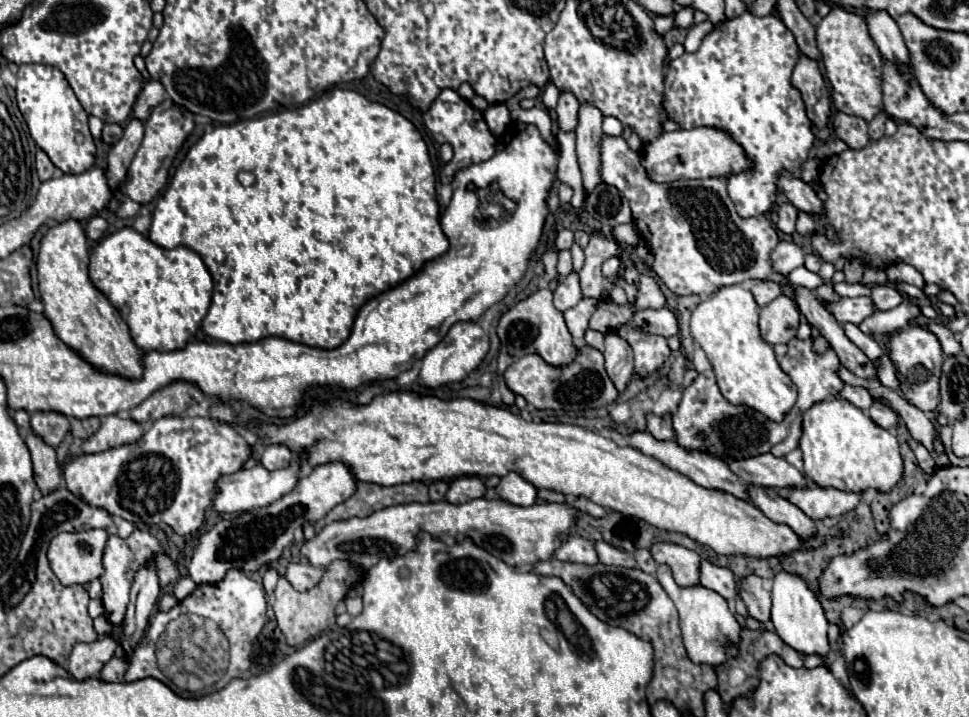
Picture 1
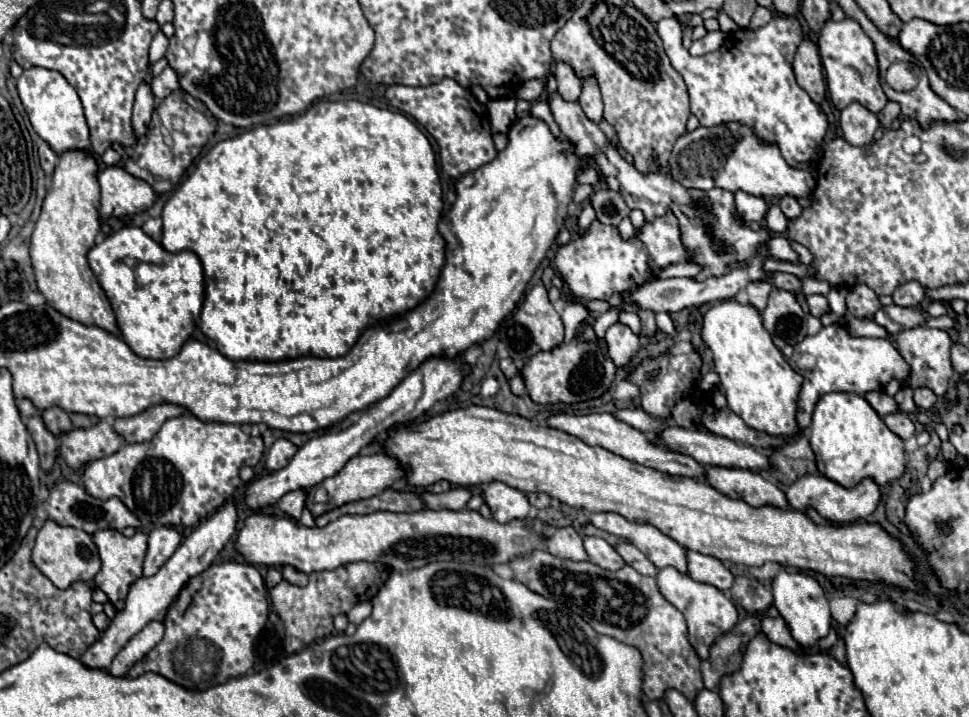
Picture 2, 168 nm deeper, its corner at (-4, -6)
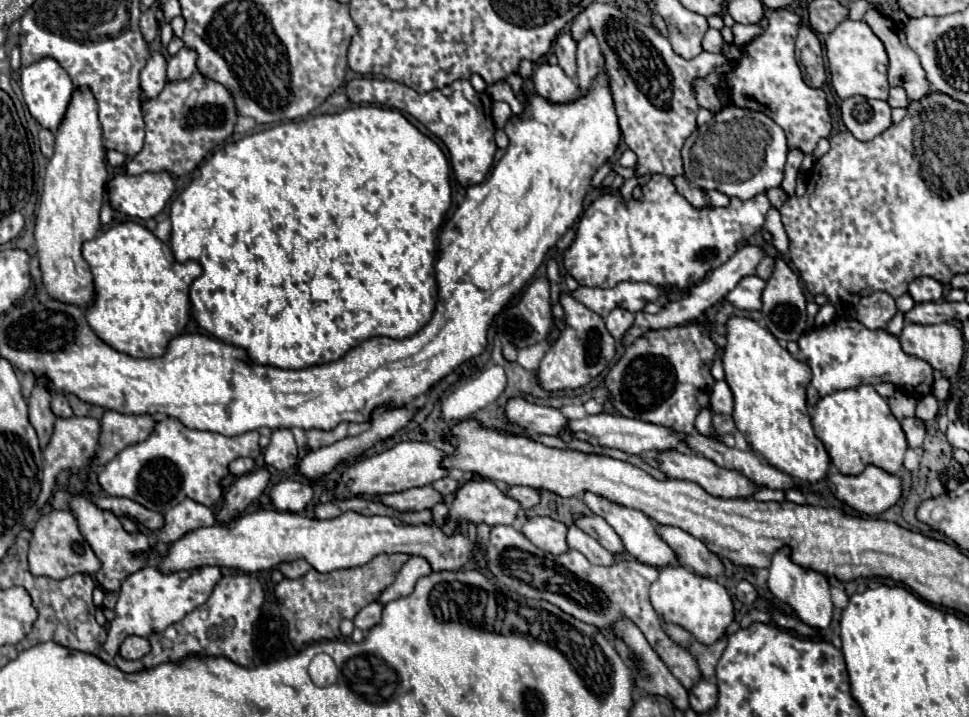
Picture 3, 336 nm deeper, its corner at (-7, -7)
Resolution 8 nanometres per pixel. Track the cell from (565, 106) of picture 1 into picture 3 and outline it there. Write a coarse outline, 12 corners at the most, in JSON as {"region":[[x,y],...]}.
{"region":[[568,31],[556,37],[558,65],[576,77],[576,41]]}

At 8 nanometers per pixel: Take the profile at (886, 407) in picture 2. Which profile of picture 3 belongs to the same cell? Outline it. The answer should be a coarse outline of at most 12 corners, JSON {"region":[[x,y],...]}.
{"region":[[896,391],[888,399],[896,419],[912,417],[916,399]]}

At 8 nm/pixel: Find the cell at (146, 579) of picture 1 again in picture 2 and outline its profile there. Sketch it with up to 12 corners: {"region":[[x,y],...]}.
{"region":[[155,528],[143,576],[149,578],[173,556],[181,536],[173,528]]}

